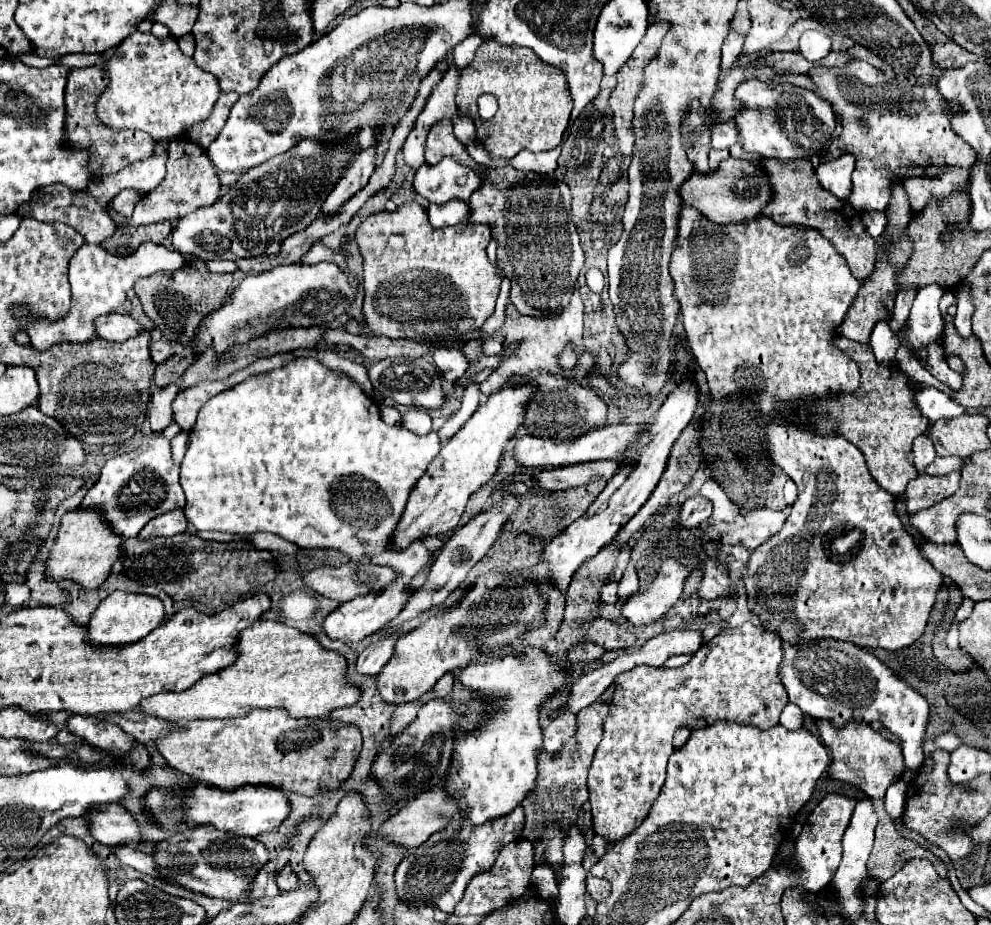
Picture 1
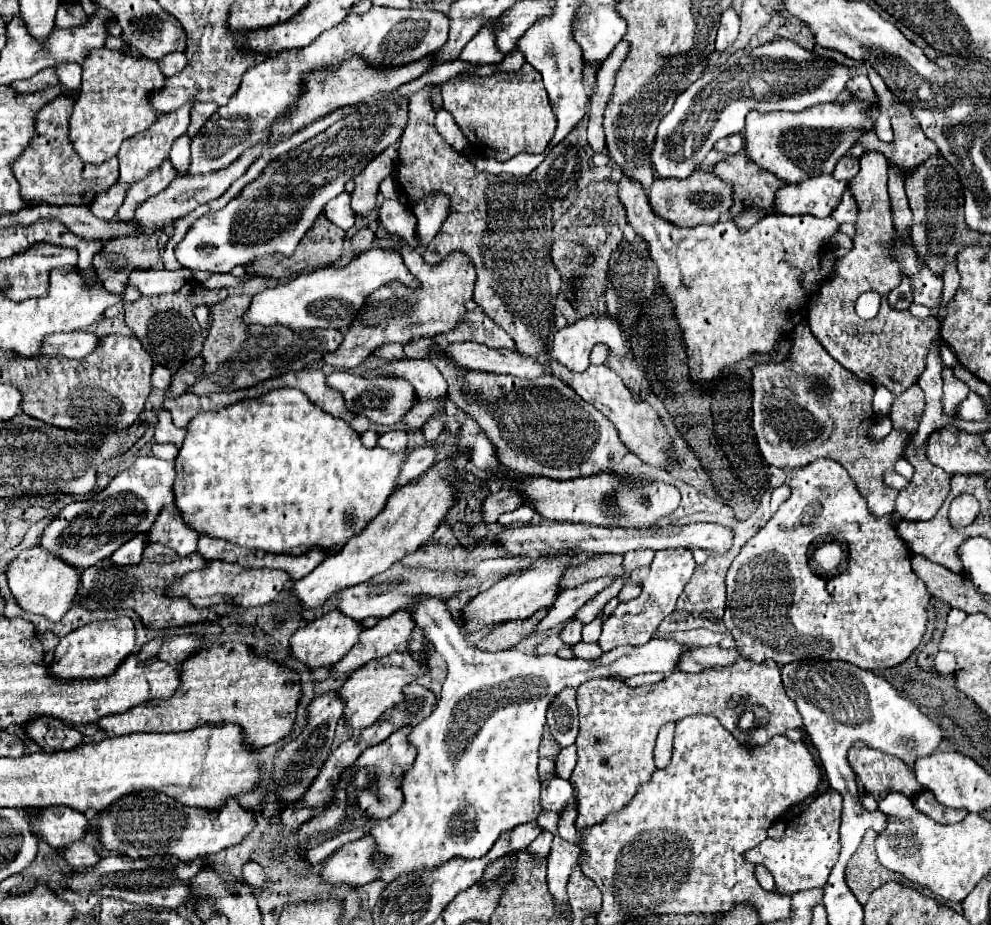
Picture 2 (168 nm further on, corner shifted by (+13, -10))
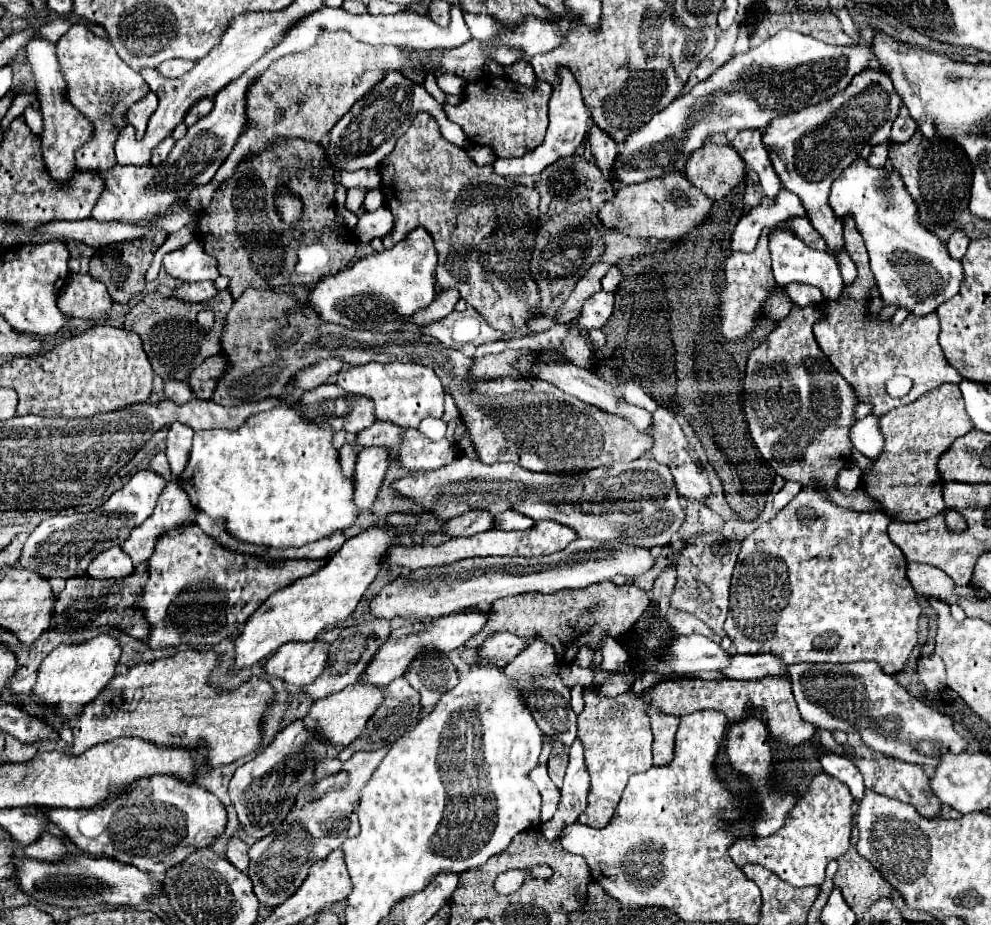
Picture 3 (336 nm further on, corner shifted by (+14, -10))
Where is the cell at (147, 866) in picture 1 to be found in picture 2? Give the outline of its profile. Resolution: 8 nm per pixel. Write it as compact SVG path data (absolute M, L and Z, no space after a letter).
M76 841L76 843L68 845L66 849L60 851L60 855L66 857L74 869L94 867L102 859L96 851L92 851L92 847L86 841Z

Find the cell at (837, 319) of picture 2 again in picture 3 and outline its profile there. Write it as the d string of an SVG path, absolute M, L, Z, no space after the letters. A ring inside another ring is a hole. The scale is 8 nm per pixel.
M843 219L845 225L845 245L847 253L853 257L857 265L857 281L843 289L843 295L837 301L825 303L825 319L815 325L815 339L831 361L831 365L843 375L843 379L853 387L859 403L871 403L873 415L881 417L887 411L913 403L917 397L937 389L943 383L961 383L961 375L947 363L941 347L939 347L939 319L935 313L927 317L909 315L901 327L893 327L891 321L877 323L877 315L883 309L881 295L877 293L877 285L873 273L869 269L869 257L863 245L859 231L855 229L853 219ZM893 375L907 375L913 379L911 395L903 399L891 399L885 391L885 383Z

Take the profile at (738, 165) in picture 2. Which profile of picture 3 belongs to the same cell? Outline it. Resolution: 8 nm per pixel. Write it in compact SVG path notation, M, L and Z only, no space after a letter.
M711 141L693 151L685 165L685 177L713 201L723 199L731 189L735 189L735 183L745 179L745 175L747 167L737 151L729 145L715 145Z

